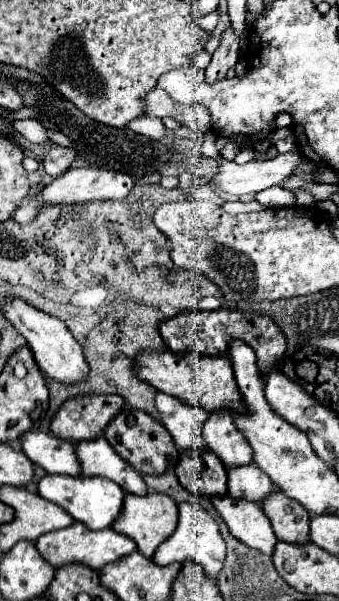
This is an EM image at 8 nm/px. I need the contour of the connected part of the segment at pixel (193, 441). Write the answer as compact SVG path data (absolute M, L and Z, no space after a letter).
M163 392L155 394L155 408L179 450L203 446L203 422L207 420L207 412L203 408L185 404L183 400Z

